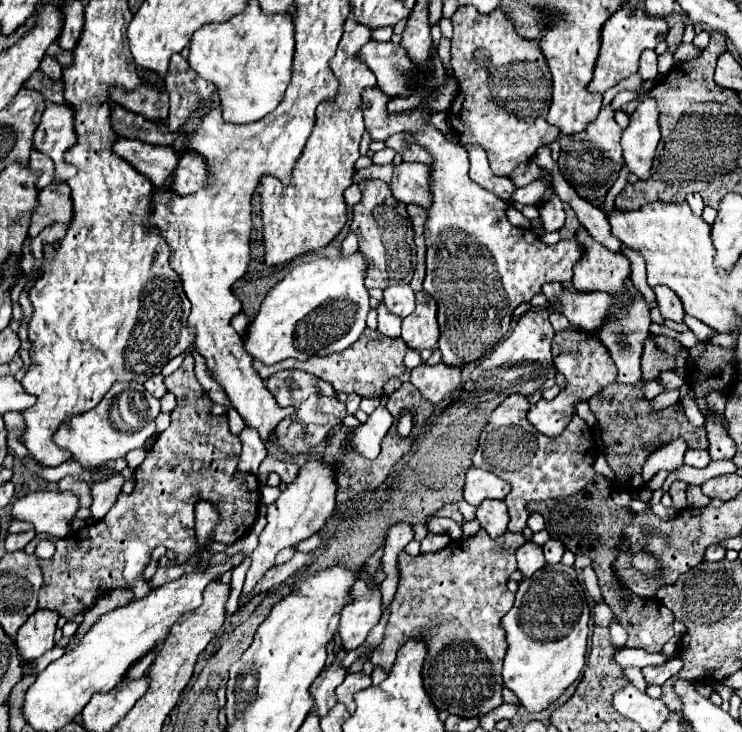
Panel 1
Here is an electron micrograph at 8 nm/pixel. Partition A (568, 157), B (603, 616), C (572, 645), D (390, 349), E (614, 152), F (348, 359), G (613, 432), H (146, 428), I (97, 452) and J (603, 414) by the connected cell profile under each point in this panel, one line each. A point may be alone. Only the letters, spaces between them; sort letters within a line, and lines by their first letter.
A E
B
C
D F
G J
H I

